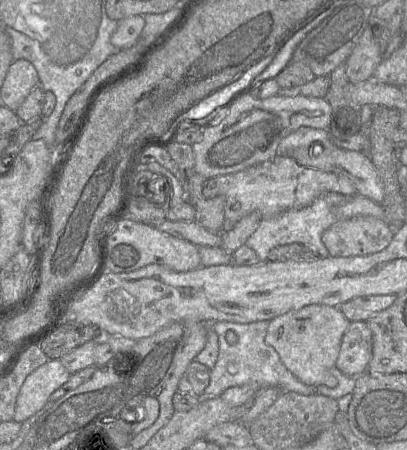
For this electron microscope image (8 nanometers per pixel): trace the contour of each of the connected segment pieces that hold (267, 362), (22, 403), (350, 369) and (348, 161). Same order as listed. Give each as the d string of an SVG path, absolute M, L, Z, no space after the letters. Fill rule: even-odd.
M261 320L251 323L238 323L229 321L216 321L211 323L211 328L218 335L219 355L215 366L210 369L210 381L204 390L204 396L221 397L223 392L233 386L255 384L260 386L274 386L283 391L296 392L302 395L317 394L315 386L306 385L291 373L282 363L277 351L266 344L265 337L270 320ZM227 331L233 331L237 335L237 342L229 344L225 335ZM229 364L235 364L236 373L228 371Z
M50 359L30 373L17 396L13 420L22 424L41 410L50 395L64 385L71 375L60 359Z
M350 322L342 338L336 367L346 376L356 378L367 372L371 356L372 332L367 322Z
M322 145L300 147L291 152L300 165L347 177L357 194L382 204L385 198L383 181L366 153L342 148L323 150Z

